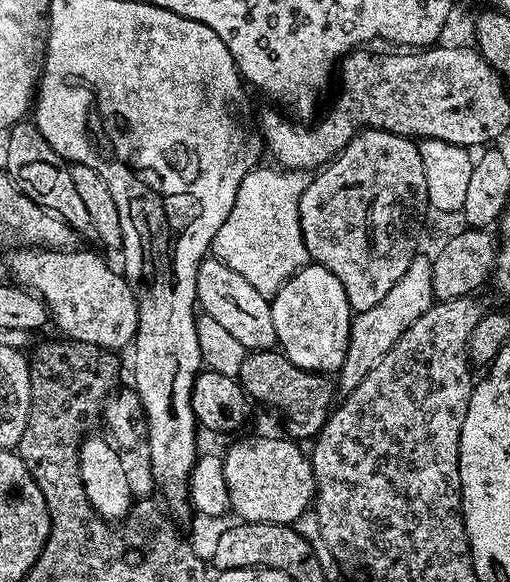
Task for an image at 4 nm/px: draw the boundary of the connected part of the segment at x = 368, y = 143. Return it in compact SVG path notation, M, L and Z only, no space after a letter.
M364 128L343 147L343 151L326 166L312 175L309 186L301 194L299 221L305 238L307 255L325 270L329 270L345 289L352 313L377 306L401 274L409 270L409 262L417 258L419 231L423 228L423 215L429 212L426 194L424 163L419 145L412 137L386 132L380 128Z

